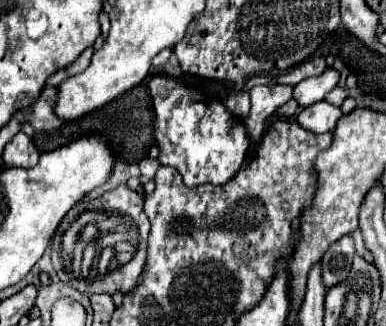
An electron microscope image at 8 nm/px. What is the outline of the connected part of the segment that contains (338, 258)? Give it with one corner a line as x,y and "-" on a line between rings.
350,236
340,238
338,242
334,242
326,250
326,254
324,254
322,262
320,262
322,282
324,282
326,288
332,288
332,286
336,286
336,284
340,284
340,282
344,282
348,278
348,272
352,270
354,254
356,254
354,252
354,242
352,242

